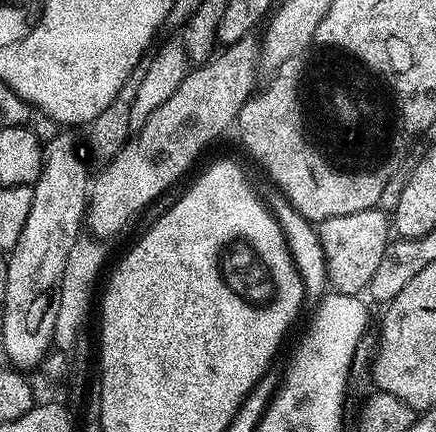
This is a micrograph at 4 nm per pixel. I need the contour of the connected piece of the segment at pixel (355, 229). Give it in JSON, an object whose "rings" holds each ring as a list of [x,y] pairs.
{"rings":[[[379,208],[349,212],[349,216],[333,216],[318,223],[317,229],[320,246],[324,249],[330,289],[337,294],[362,295],[370,287],[373,272],[377,272],[380,267],[381,258],[385,256],[393,234],[388,215]]]}

